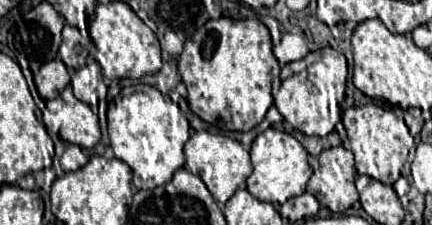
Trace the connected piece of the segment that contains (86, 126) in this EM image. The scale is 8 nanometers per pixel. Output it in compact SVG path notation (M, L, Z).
M16 52L16 57L16 61L20 65L35 104L40 110L44 109L42 111L42 120L47 131L51 134L52 132L58 134L59 137L64 139L64 141L68 141L68 143L72 143L72 145L78 145L78 147L82 147L82 149L92 149L92 147L100 141L98 115L96 115L96 113L94 113L86 103L78 101L78 99L72 95L72 89L70 89L70 87L66 87L66 89L64 89L64 91L62 91L62 93L52 101L50 99L42 99L42 97L40 97L40 93L38 93L38 89L36 89L34 77L38 75L40 67L42 67L42 65L46 65L46 63L38 63L37 61L37 71L33 73L30 69L30 61L24 53Z

